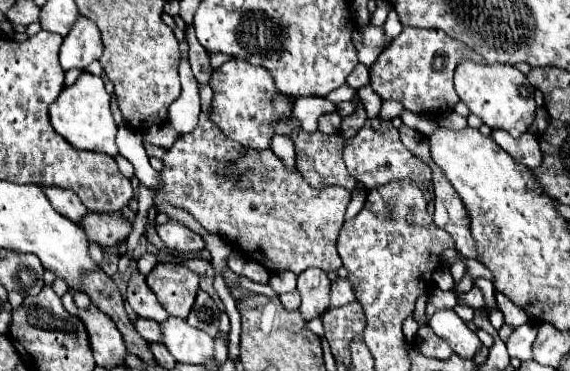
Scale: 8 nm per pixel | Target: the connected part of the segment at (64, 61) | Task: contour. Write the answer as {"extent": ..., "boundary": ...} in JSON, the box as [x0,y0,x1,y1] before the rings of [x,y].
{"extent":[59,17,103,71],"boundary":[[[81,17],[77,19],[69,35],[63,39],[61,55],[59,55],[61,67],[63,71],[69,71],[69,69],[83,71],[95,59],[101,57],[101,51],[103,51],[103,43],[101,43],[97,25],[91,19]]]}

